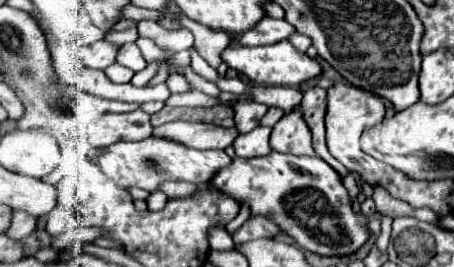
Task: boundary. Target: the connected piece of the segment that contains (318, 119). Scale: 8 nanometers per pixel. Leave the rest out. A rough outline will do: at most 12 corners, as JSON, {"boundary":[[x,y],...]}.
{"boundary":[[307,89],[301,109],[315,153],[339,175],[347,169],[325,145],[325,89]]}

